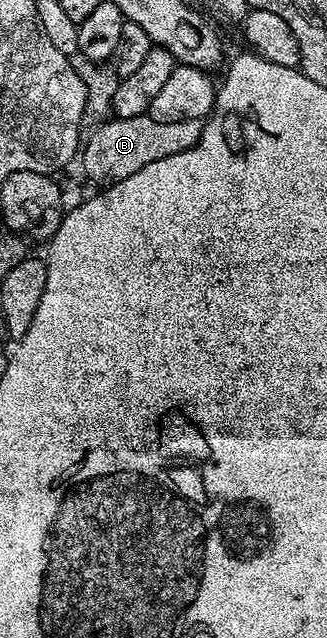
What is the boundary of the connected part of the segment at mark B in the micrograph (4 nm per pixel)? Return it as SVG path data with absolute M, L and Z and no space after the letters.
M147 114L134 116L133 118L109 117L109 122L104 122L92 135L87 135L82 146L82 158L84 154L84 170L99 184L111 184L126 180L126 176L134 176L146 164L154 160L166 160L166 156L175 156L177 152L186 152L186 148L196 146L204 131L204 122L201 120L177 120L174 124L158 124L158 120L148 117Z

